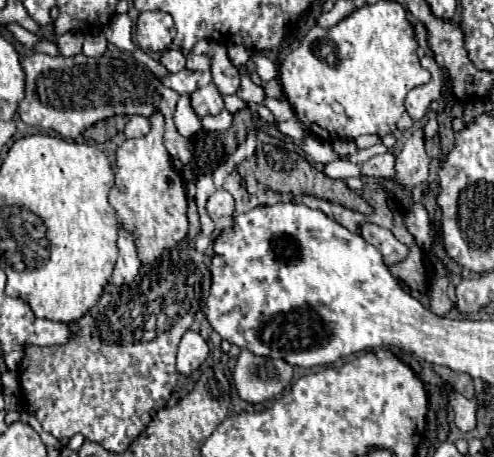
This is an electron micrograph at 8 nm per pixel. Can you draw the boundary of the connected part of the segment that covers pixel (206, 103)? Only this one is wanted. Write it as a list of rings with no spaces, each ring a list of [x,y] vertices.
[[[209,83],[207,87],[201,87],[191,93],[191,107],[193,107],[193,111],[197,111],[199,117],[217,115],[223,109],[221,93],[217,91],[217,87],[213,83]]]

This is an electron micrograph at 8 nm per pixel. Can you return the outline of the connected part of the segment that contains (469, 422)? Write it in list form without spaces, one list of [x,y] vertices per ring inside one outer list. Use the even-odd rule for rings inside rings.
[[[453,393],[451,395],[451,407],[455,409],[455,425],[459,427],[459,431],[463,433],[469,433],[477,427],[477,405],[469,399],[465,399],[463,395],[459,393]]]

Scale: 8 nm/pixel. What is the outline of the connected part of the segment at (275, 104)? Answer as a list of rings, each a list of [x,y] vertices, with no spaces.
[[[265,97],[263,105],[265,105],[265,107],[267,107],[279,121],[291,119],[291,117],[295,115],[293,109],[291,109],[291,105],[289,105],[285,99],[269,99],[269,97]]]

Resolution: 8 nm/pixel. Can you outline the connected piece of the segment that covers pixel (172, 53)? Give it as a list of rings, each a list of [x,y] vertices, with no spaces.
[[[167,49],[167,51],[163,51],[163,55],[161,55],[159,61],[171,73],[185,69],[185,55],[179,49]]]

